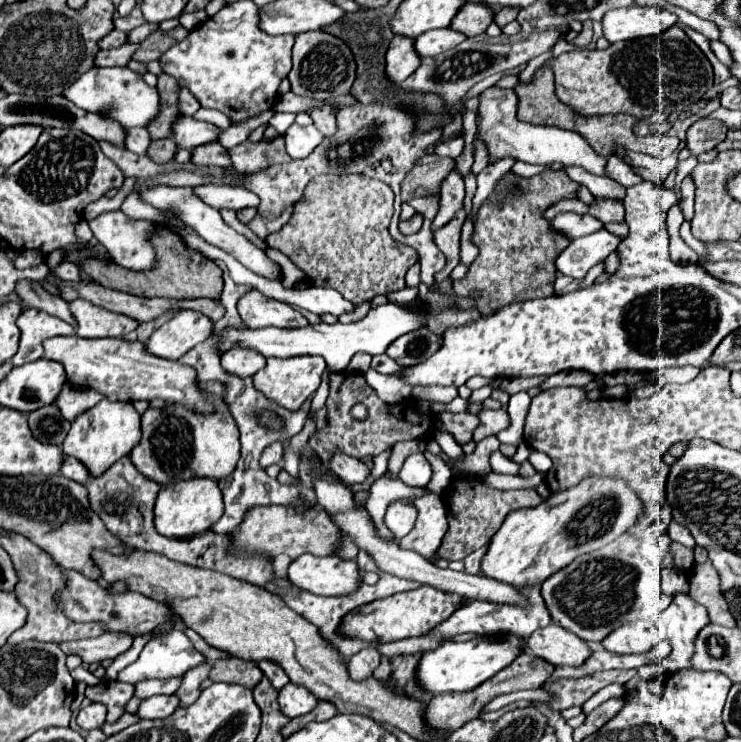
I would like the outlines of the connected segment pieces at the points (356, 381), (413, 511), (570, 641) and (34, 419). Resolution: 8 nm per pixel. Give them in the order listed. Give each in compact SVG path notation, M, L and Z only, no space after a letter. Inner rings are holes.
M337 372L331 376L331 390L327 396L327 426L319 432L315 432L309 438L309 446L321 456L321 462L329 460L333 456L333 450L339 448L349 456L365 458L365 456L377 456L385 450L389 450L399 440L431 440L435 430L449 432L457 444L467 444L473 436L473 430L479 426L479 416L467 414L467 412L439 412L439 414L423 414L417 408L415 400L405 400L399 404L387 404L377 398L375 390L365 382L361 374L355 372ZM355 404L365 404L369 414L365 420L355 420L351 416L351 408Z
M395 502L387 508L387 514L385 514L385 524L387 528L395 534L397 540L401 540L415 524L415 518L417 518L417 508L411 506L411 504L401 504L401 502Z
M549 624L533 632L527 640L527 648L553 666L581 666L593 654L585 640L557 624Z
M49 404L47 408L29 412L29 428L35 440L41 440L43 444L61 446L69 432L69 422L59 414L55 404Z

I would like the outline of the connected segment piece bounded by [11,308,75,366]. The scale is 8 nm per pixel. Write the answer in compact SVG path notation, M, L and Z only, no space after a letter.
M25 308L17 320L17 326L21 330L21 340L19 340L19 352L11 358L11 362L15 366L23 366L27 362L35 362L37 358L41 358L43 340L53 338L53 336L75 334L73 326L69 326L61 318L45 314L37 308Z

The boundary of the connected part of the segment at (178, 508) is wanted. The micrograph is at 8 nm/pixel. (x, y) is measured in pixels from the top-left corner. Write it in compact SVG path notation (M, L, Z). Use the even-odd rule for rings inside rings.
M191 480L189 484L165 484L155 502L155 528L163 536L187 538L207 532L223 512L223 500L217 480Z

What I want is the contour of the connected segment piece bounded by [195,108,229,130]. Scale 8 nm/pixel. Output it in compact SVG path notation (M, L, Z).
M199 108L199 110L195 112L195 118L197 118L197 120L211 122L211 124L219 126L221 130L223 130L223 128L229 128L229 118L225 118L225 114L221 114L221 112L217 112L217 110L205 110L205 108Z

